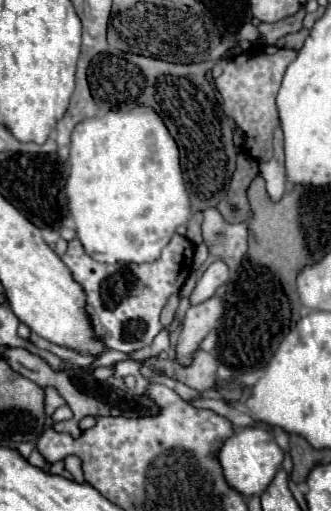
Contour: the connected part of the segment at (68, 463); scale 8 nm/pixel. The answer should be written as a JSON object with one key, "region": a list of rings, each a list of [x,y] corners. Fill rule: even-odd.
{"region":[[[69,455],[69,457],[65,457],[65,467],[67,467],[67,471],[75,477],[77,483],[85,483],[83,469],[81,469],[81,459],[79,459],[77,455]]]}

